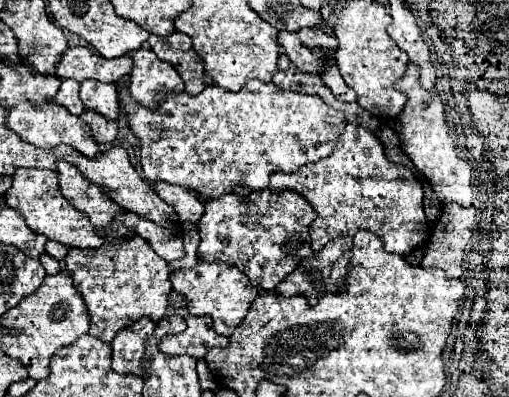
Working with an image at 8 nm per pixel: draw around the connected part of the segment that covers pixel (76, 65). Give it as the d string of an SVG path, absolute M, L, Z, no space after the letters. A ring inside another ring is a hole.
M77 46L77 48L69 48L65 52L61 66L57 66L57 76L73 78L77 82L91 78L91 80L105 82L105 84L117 84L119 80L129 76L131 70L133 70L131 54L107 60L107 58L91 52L89 48Z

